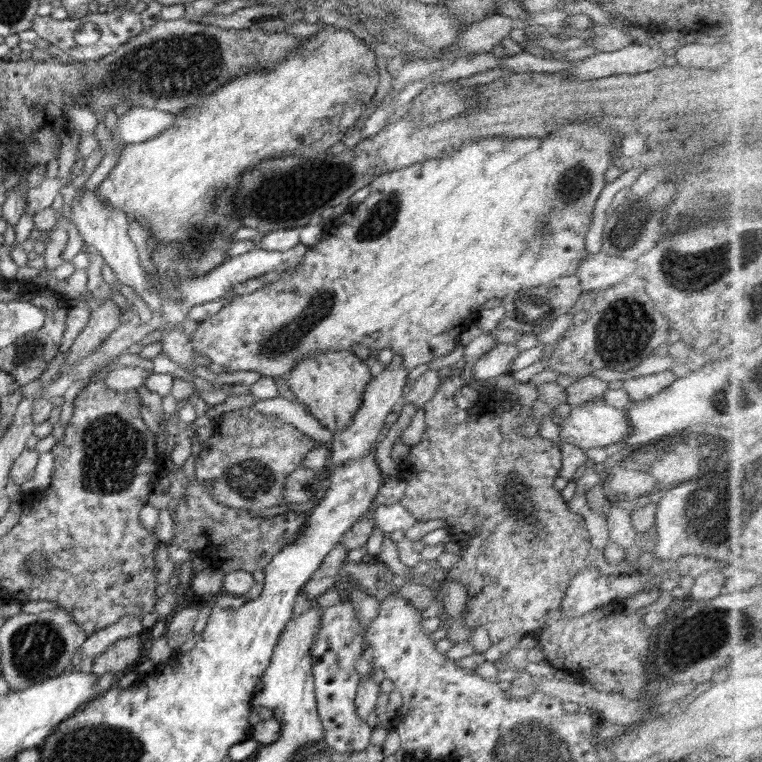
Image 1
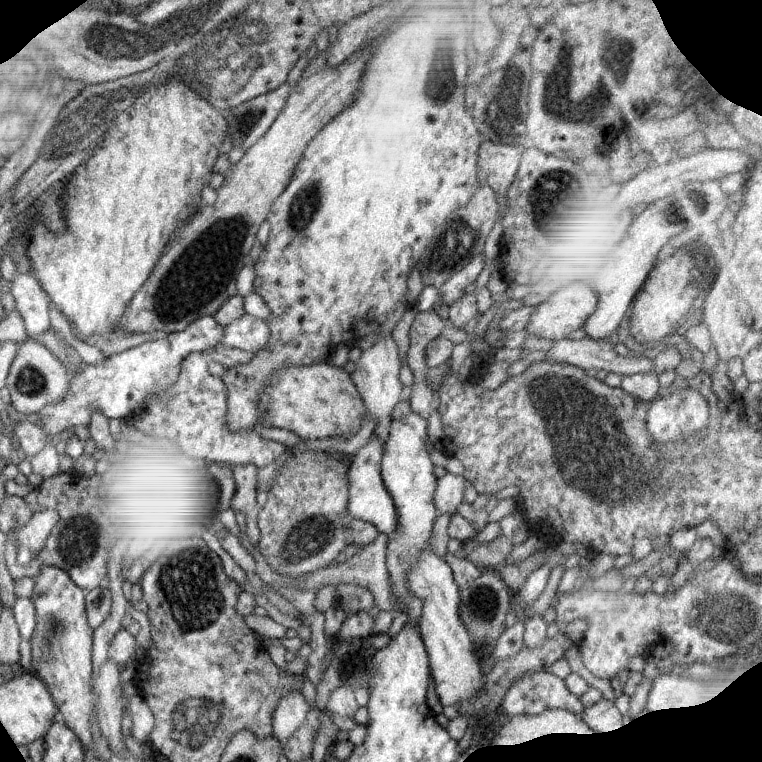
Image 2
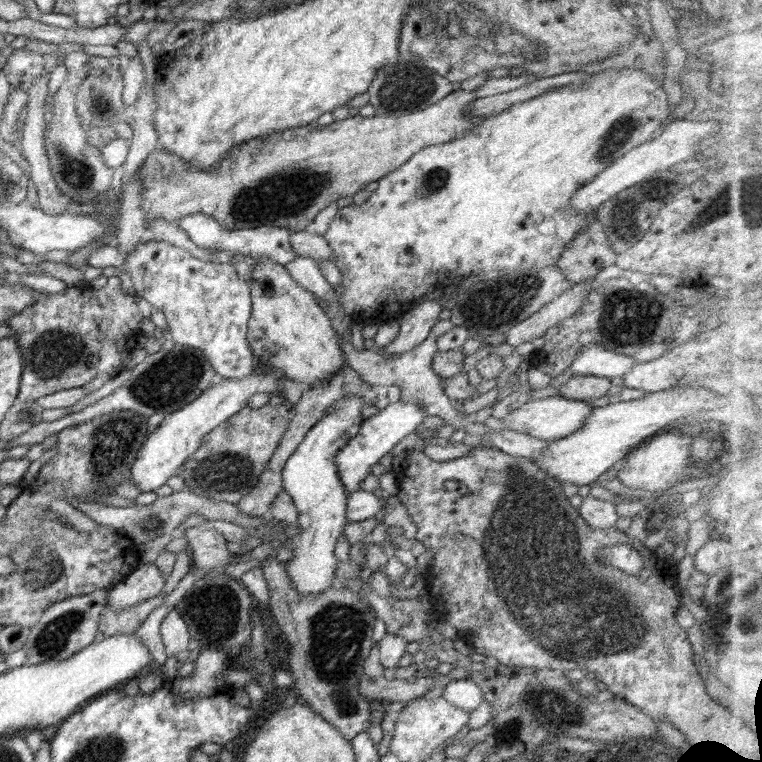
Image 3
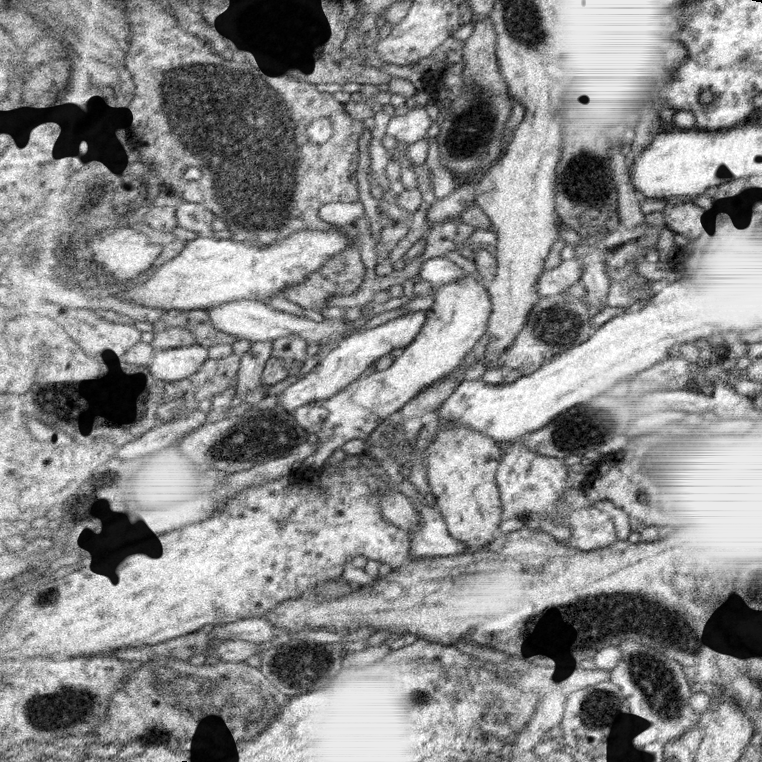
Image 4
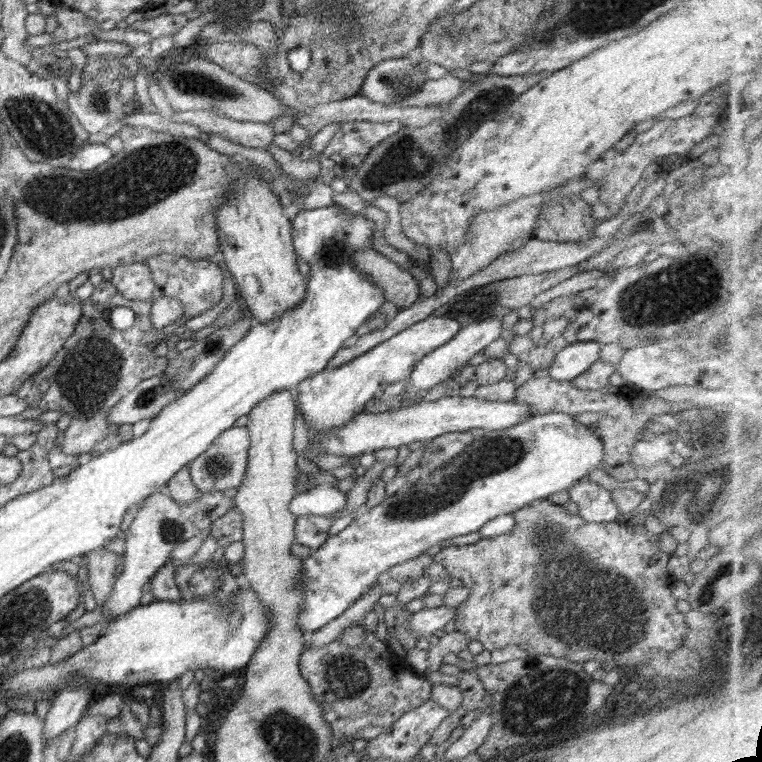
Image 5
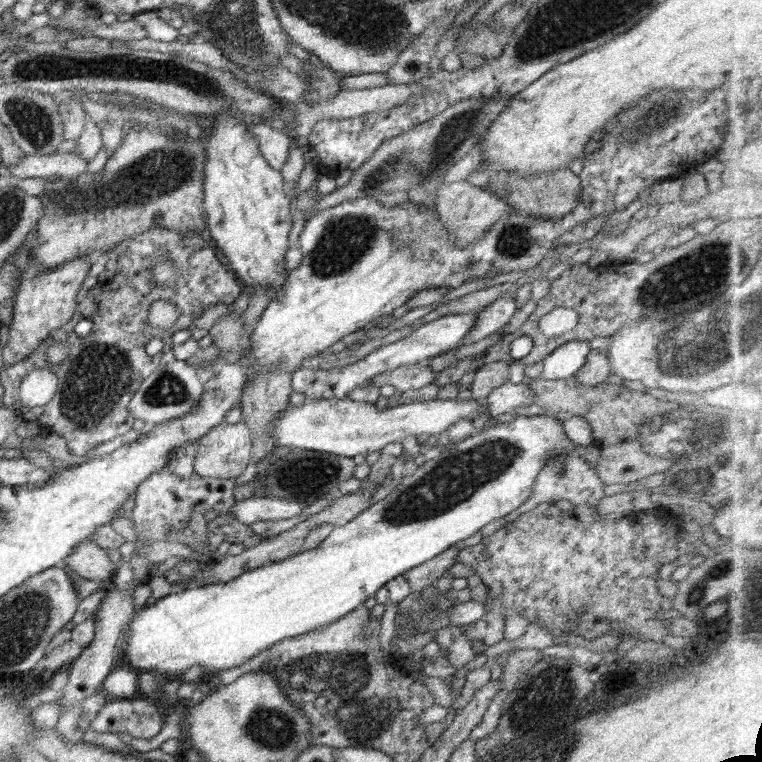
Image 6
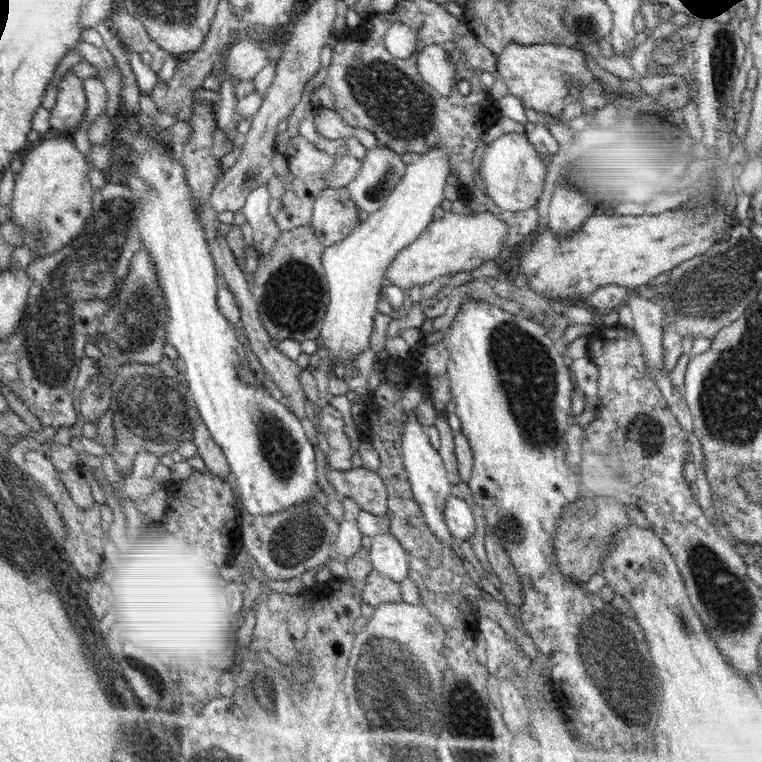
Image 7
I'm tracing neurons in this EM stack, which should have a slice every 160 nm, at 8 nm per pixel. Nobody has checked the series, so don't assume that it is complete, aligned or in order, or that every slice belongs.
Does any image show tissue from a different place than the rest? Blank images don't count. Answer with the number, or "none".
none

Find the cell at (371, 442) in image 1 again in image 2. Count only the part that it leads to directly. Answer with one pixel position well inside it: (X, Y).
(377, 378)

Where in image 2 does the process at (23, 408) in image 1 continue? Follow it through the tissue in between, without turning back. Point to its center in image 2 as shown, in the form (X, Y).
(107, 684)

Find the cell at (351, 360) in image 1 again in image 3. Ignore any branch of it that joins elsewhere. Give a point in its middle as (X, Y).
(288, 331)

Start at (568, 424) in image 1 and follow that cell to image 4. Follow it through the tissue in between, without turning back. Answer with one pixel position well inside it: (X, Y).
(248, 318)

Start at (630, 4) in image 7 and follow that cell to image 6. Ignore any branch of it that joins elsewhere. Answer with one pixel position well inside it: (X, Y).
(62, 165)

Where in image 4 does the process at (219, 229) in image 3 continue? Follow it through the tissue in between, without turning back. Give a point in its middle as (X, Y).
(432, 539)

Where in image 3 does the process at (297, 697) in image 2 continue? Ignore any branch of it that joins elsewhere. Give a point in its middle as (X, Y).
(147, 580)

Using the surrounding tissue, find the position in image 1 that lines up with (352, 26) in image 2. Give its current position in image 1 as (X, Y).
(548, 66)

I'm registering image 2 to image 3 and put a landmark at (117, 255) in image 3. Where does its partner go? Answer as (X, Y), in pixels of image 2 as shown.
(91, 417)

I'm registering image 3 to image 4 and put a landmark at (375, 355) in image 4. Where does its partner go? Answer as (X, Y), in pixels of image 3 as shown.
(392, 405)

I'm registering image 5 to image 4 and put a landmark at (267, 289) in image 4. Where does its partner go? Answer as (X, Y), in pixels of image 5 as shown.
(511, 448)

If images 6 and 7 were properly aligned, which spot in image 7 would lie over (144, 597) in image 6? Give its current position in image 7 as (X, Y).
(187, 126)

